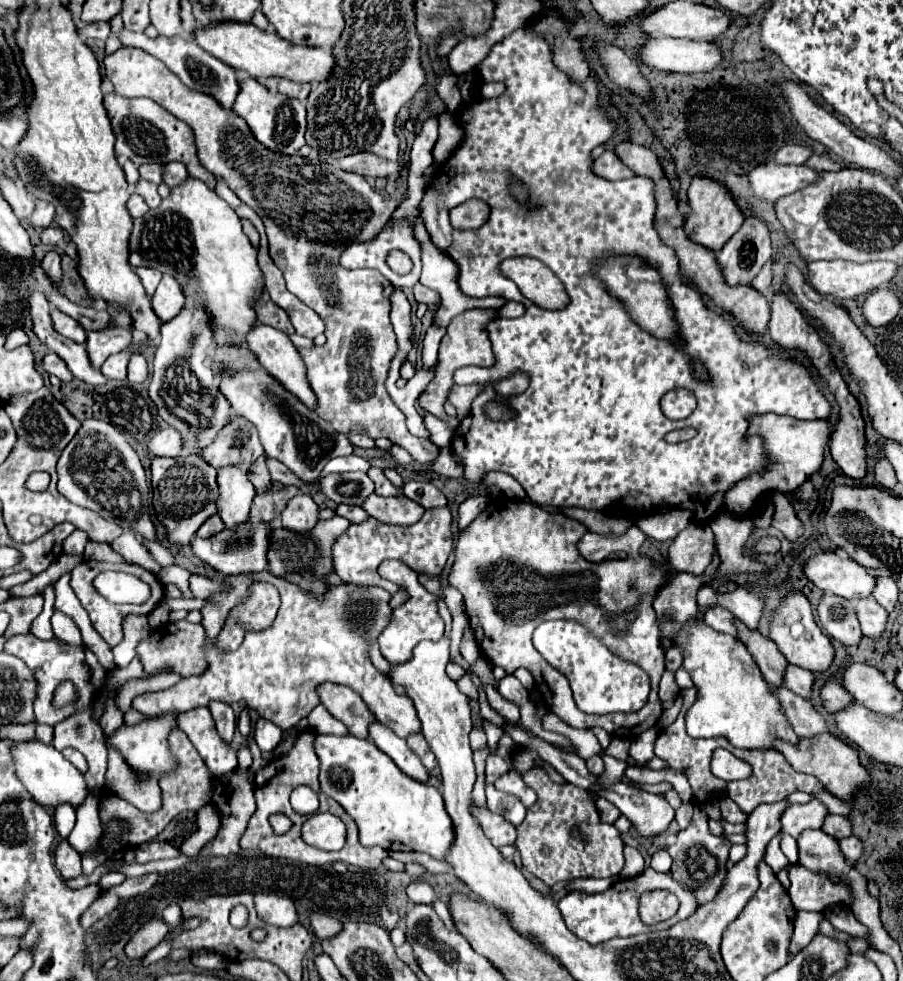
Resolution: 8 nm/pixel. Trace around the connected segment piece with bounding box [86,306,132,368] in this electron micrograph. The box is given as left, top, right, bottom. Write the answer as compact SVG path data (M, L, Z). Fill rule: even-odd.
M108 306L108 312L114 318L116 328L102 332L88 332L86 338L86 350L90 356L90 364L94 364L94 368L100 368L110 354L118 354L126 350L132 342L132 334L130 334L132 322L128 312L120 310L118 306Z

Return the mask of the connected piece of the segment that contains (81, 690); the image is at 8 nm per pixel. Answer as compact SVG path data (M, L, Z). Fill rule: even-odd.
M22 634L22 636L12 636L10 640L6 640L4 652L21 658L34 671L34 678L38 682L38 696L34 700L34 712L36 712L34 722L36 724L56 726L58 722L70 718L72 712L80 712L82 708L90 708L92 700L106 686L108 672L98 664L94 654L88 652L86 646L72 646L72 644L66 644L66 642L59 639L46 641L36 638L34 634ZM64 678L70 678L76 684L80 698L74 706L54 710L50 706L52 704L52 692L60 684L60 680L64 680Z

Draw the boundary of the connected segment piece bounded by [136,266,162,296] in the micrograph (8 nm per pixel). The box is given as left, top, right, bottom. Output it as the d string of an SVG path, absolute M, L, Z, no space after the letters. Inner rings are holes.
M142 266L142 268L136 268L136 274L140 276L146 294L152 296L154 290L156 290L156 286L158 286L160 280L162 280L162 274L160 274L158 270L154 270L154 268L144 268L144 266Z

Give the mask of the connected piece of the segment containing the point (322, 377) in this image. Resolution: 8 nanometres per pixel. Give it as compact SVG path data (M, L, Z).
M120 48L118 52L104 58L104 74L112 82L116 94L126 98L150 98L158 102L162 108L166 108L170 114L186 122L196 136L196 154L200 164L210 170L212 174L220 176L232 192L248 204L264 222L268 242L270 242L270 256L274 264L284 272L288 290L298 296L302 302L306 302L322 320L326 320L326 344L313 348L301 348L298 350L302 360L308 368L308 382L318 396L318 408L316 414L324 420L328 420L336 432L342 432L344 436L350 434L350 428L358 426L366 436L370 438L388 438L392 444L406 448L412 458L420 464L430 464L436 454L438 446L430 440L416 438L406 428L406 416L396 408L392 398L388 396L384 388L384 380L390 368L390 360L396 354L396 334L392 330L390 322L390 294L392 284L378 272L378 270L344 270L338 264L340 254L346 246L352 242L366 242L374 240L394 208L400 204L400 200L390 200L380 196L362 176L354 172L346 172L334 164L320 162L320 160L294 160L294 156L282 156L276 152L270 152L262 144L254 140L250 134L246 122L238 118L232 110L224 110L212 96L194 92L186 88L174 72L170 72L160 60L150 56L148 52L142 52L140 48Z

